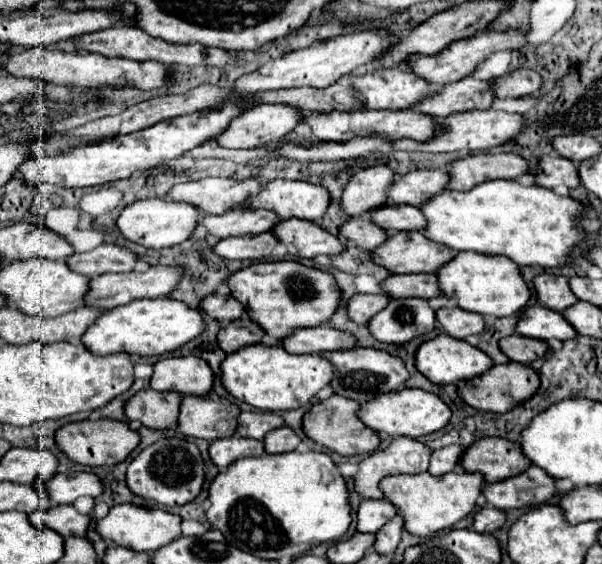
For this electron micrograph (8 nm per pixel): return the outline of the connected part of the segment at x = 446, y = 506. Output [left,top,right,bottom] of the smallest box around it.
[379,472,483,536]

